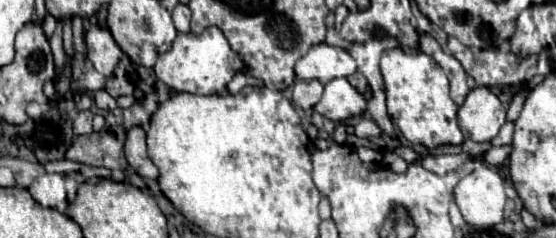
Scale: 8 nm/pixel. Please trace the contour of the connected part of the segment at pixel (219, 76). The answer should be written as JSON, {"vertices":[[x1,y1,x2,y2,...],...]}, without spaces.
{"vertices":[[206,27,200,35,188,33,178,35,176,43,160,59,156,59,154,73,158,81,166,83,170,89,178,93,192,93,192,95,218,95,226,89,226,83,234,77,234,73,242,71,240,57,230,49,224,33,218,27]]}

